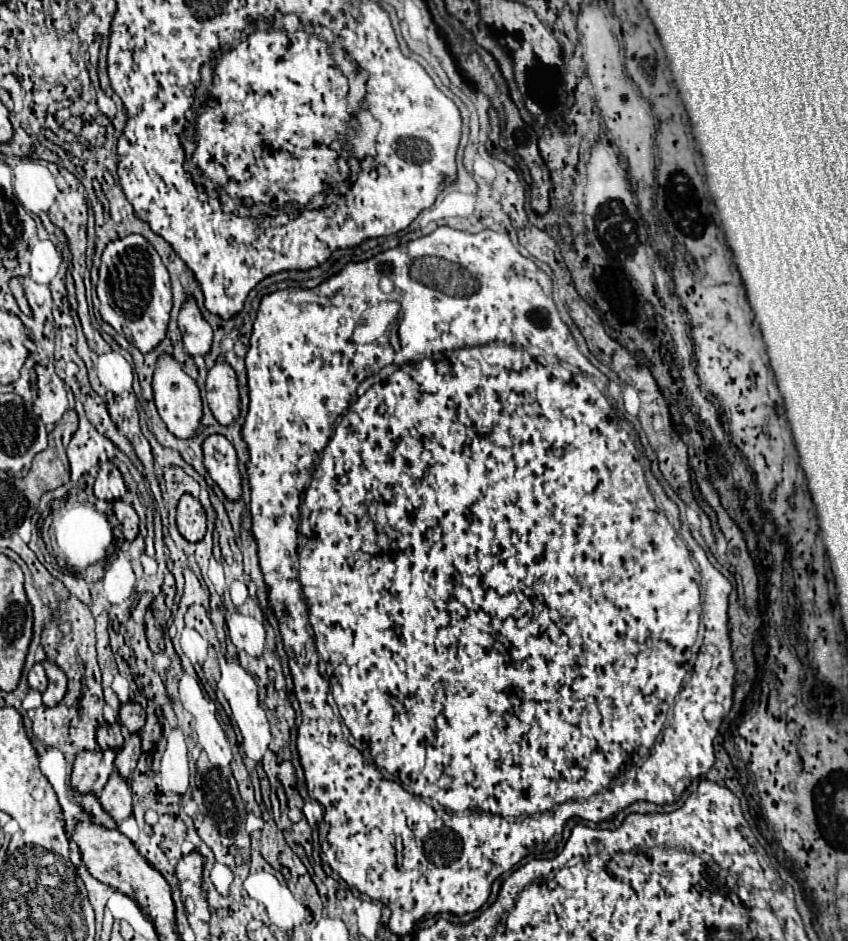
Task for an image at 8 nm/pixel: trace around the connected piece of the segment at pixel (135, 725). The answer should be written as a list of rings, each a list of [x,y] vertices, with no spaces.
[[[126,703],[120,707],[120,725],[128,729],[128,733],[140,733],[146,723],[146,713],[138,703]]]

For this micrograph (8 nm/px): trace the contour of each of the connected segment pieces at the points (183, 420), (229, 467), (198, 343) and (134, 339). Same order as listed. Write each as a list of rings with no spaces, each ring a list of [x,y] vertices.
[[[168,353],[160,355],[156,361],[156,371],[152,379],[152,389],[154,389],[154,403],[156,409],[166,423],[168,431],[174,433],[180,439],[192,437],[198,427],[200,427],[200,417],[202,417],[202,401],[200,401],[200,391],[190,375],[182,371],[182,365]]]
[[[208,435],[202,443],[204,453],[204,467],[218,483],[218,487],[224,491],[228,499],[240,497],[240,471],[238,471],[238,459],[234,447],[228,443],[224,435]]]
[[[188,297],[184,301],[184,305],[180,309],[180,315],[178,315],[178,327],[182,331],[186,353],[196,357],[196,355],[206,355],[210,351],[212,327],[202,317],[194,297]]]
[[[130,233],[106,245],[98,271],[96,293],[100,299],[102,319],[120,331],[142,353],[152,351],[164,339],[172,309],[170,279],[160,255],[146,237]]]

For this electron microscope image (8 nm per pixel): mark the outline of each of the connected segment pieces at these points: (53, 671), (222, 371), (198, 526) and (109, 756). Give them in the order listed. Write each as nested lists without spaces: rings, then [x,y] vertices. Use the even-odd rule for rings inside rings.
[[[48,659],[42,661],[46,675],[48,675],[48,689],[42,693],[42,703],[46,707],[54,707],[56,703],[62,701],[64,693],[66,693],[66,675],[62,675],[62,671],[58,671],[58,667],[54,667],[54,663],[50,663]]]
[[[214,363],[208,369],[206,401],[210,411],[222,425],[230,425],[238,417],[240,399],[236,387],[236,373],[228,363]]]
[[[182,495],[176,511],[176,525],[184,539],[200,541],[206,533],[206,513],[198,499],[192,495]]]
[[[82,751],[74,759],[72,767],[72,789],[80,795],[94,793],[98,795],[110,773],[114,771],[116,751]]]

